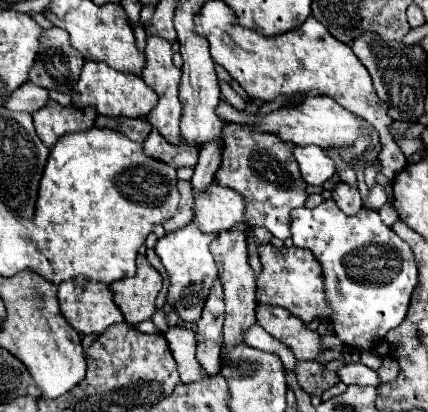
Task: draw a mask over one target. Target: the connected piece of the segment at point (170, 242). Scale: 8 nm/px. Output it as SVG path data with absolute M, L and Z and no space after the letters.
M195 222L165 234L161 240L157 240L155 244L155 252L159 254L169 278L171 278L171 288L167 294L167 302L173 304L173 308L177 308L177 312L181 314L181 318L185 322L195 322L201 316L203 304L215 284L215 280L219 278L219 270L215 266L215 258L211 256L209 244L217 238L217 234L205 234L197 228Z

